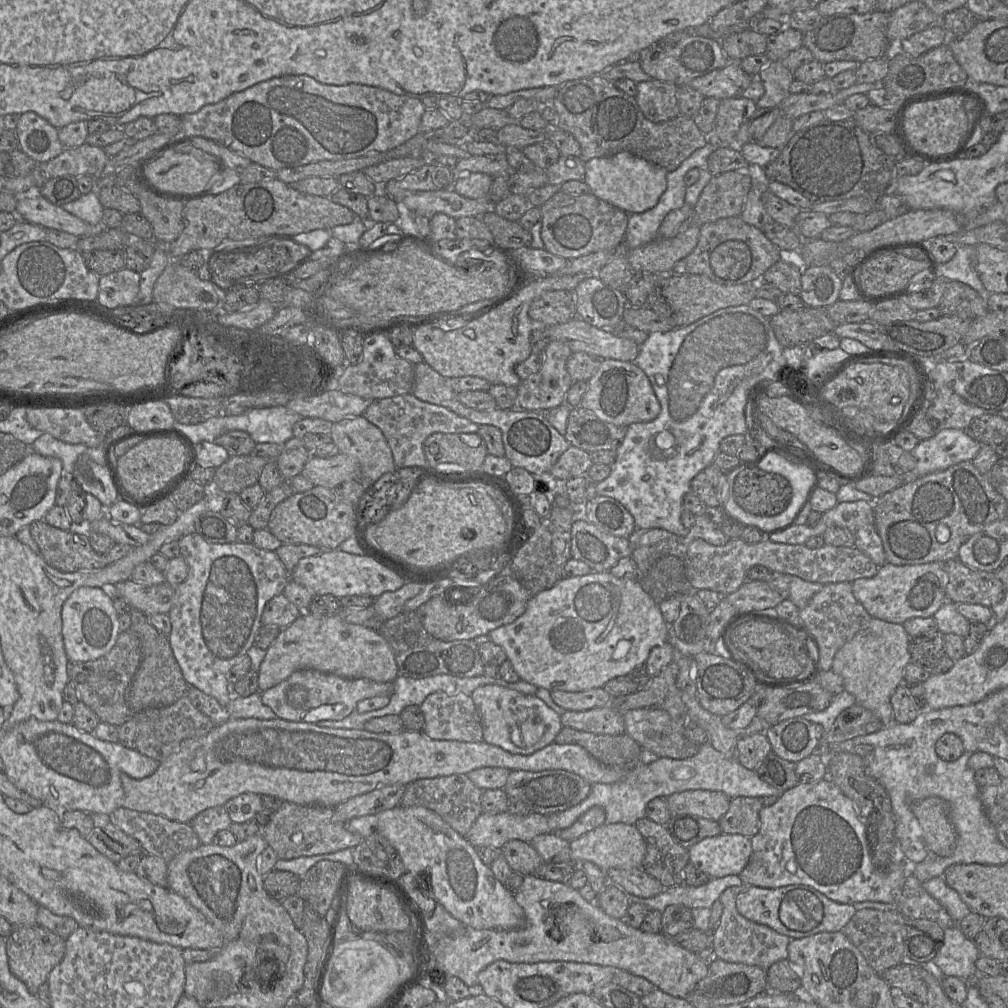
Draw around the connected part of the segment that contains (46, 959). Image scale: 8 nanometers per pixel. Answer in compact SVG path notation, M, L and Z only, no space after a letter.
M39 924L14 926L6 938L10 972L27 986L31 994L36 995L39 986L47 981L51 970L63 960L65 944L63 938Z

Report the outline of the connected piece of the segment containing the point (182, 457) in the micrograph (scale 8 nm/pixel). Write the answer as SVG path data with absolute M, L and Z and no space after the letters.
M149 438L121 454L115 464L124 488L135 497L153 494L168 486L188 466L191 452L178 438Z

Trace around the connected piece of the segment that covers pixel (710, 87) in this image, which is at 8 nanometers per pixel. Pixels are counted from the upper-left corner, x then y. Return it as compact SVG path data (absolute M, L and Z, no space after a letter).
M728 62L721 68L714 69L694 78L689 86L702 96L716 98L740 97L751 84L753 77L747 74L738 62Z

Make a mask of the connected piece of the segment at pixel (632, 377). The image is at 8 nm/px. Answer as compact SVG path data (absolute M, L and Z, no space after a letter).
M604 359L598 370L587 381L587 390L581 404L600 419L617 426L650 422L661 411L660 403L646 374L634 363L615 359Z

